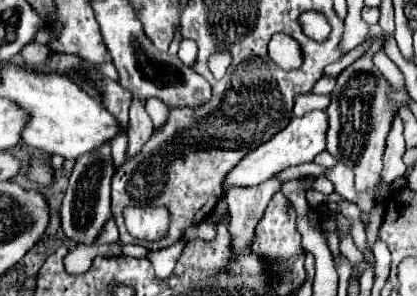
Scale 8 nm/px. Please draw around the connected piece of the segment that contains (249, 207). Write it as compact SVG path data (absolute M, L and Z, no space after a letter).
M273 177L267 181L267 187L233 187L227 189L225 199L229 205L231 221L229 221L229 233L231 233L231 261L235 261L253 241L253 231L259 219L263 217L263 211L273 197L281 189L283 181Z

